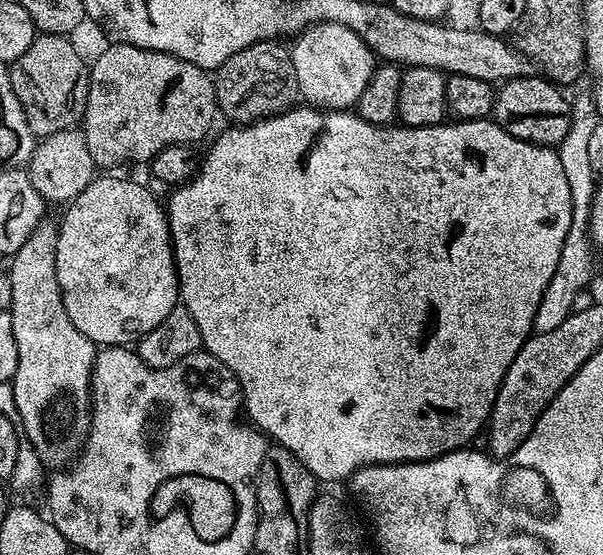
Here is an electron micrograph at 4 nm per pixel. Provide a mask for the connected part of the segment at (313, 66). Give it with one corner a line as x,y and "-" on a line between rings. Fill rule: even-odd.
313,23
291,43
299,95
306,104
328,111
344,111
359,101
371,81
375,56
357,33
338,23

